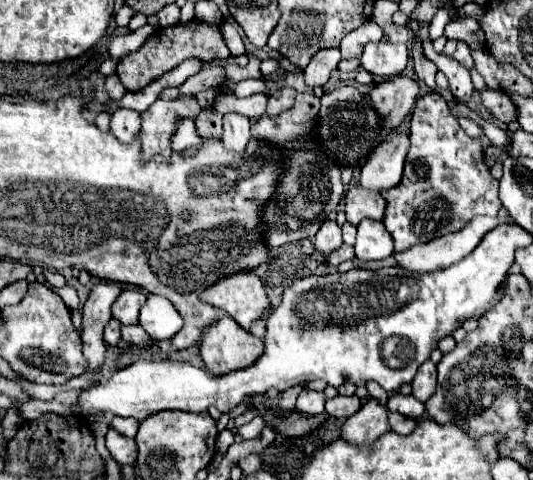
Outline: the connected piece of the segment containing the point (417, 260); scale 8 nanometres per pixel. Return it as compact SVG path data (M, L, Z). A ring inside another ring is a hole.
M474 216L466 224L466 228L462 228L460 232L434 238L434 240L430 240L426 244L416 244L410 250L406 250L406 252L394 252L392 256L396 258L396 264L400 268L410 270L410 272L434 272L434 270L440 270L440 268L448 268L450 264L456 264L458 260L462 260L462 256L468 256L478 246L478 242L482 240L482 236L488 234L490 230L494 230L498 224L504 224L498 216L494 216L494 218L490 218L490 216Z

